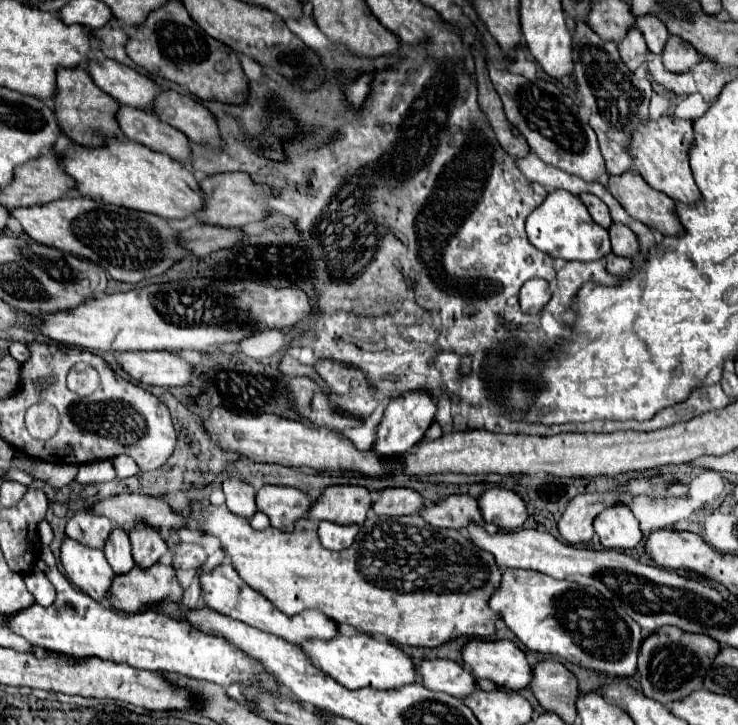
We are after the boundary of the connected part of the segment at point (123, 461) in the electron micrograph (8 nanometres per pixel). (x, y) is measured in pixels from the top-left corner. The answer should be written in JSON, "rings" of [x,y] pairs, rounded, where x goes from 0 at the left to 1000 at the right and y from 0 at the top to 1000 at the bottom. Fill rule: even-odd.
{"rings":[[[171,628],[154,630],[152,639],[154,639],[157,661],[171,661],[171,658],[179,658],[179,655],[184,655],[190,650],[190,647],[184,647],[184,639],[179,636],[179,630],[171,630]]]}

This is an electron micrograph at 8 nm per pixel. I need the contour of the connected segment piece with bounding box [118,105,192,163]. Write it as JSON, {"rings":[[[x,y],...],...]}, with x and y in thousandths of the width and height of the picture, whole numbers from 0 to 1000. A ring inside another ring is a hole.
{"rings":[[[165,145],[160,153],[160,170],[173,192],[192,197],[214,211],[225,211],[244,225],[257,222],[257,194],[249,189],[249,183],[222,172],[222,167],[217,167],[209,156]]]}

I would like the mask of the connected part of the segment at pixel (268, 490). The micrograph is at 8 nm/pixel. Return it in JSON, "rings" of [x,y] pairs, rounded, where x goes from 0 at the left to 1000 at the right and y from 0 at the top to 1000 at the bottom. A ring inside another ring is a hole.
{"rings":[[[358,669],[347,680],[347,699],[350,699],[350,705],[355,705],[366,713],[371,727],[396,730],[401,716],[415,710],[420,691],[401,672]]]}

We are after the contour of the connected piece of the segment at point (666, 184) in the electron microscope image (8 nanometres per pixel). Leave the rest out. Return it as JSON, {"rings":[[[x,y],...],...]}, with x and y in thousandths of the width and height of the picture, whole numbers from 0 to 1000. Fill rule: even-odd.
{"rings":[[[894,161],[892,167],[881,164],[878,170],[870,170],[867,178],[856,186],[859,228],[873,244],[873,250],[881,258],[902,266],[908,274],[930,283],[943,283],[951,277],[951,266],[943,258],[932,228],[932,208],[938,206],[938,192],[938,167],[927,167],[919,161]]]}

